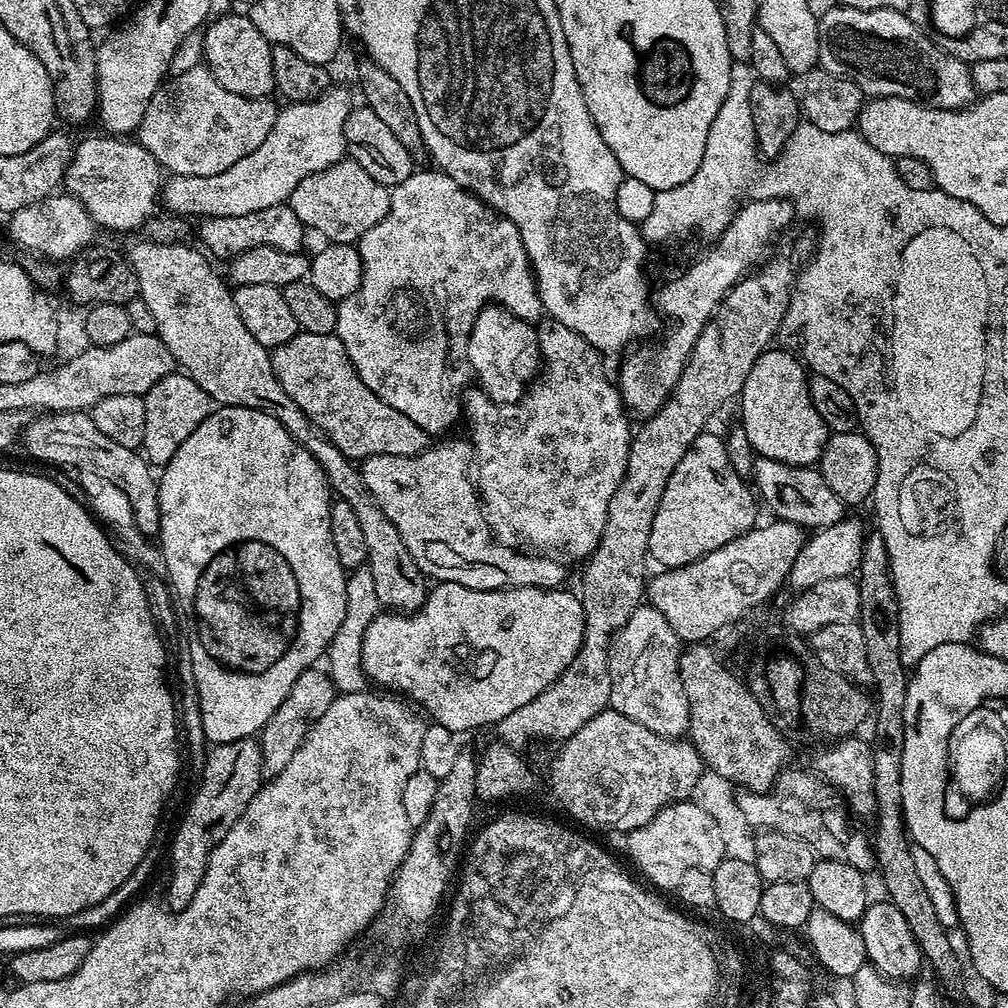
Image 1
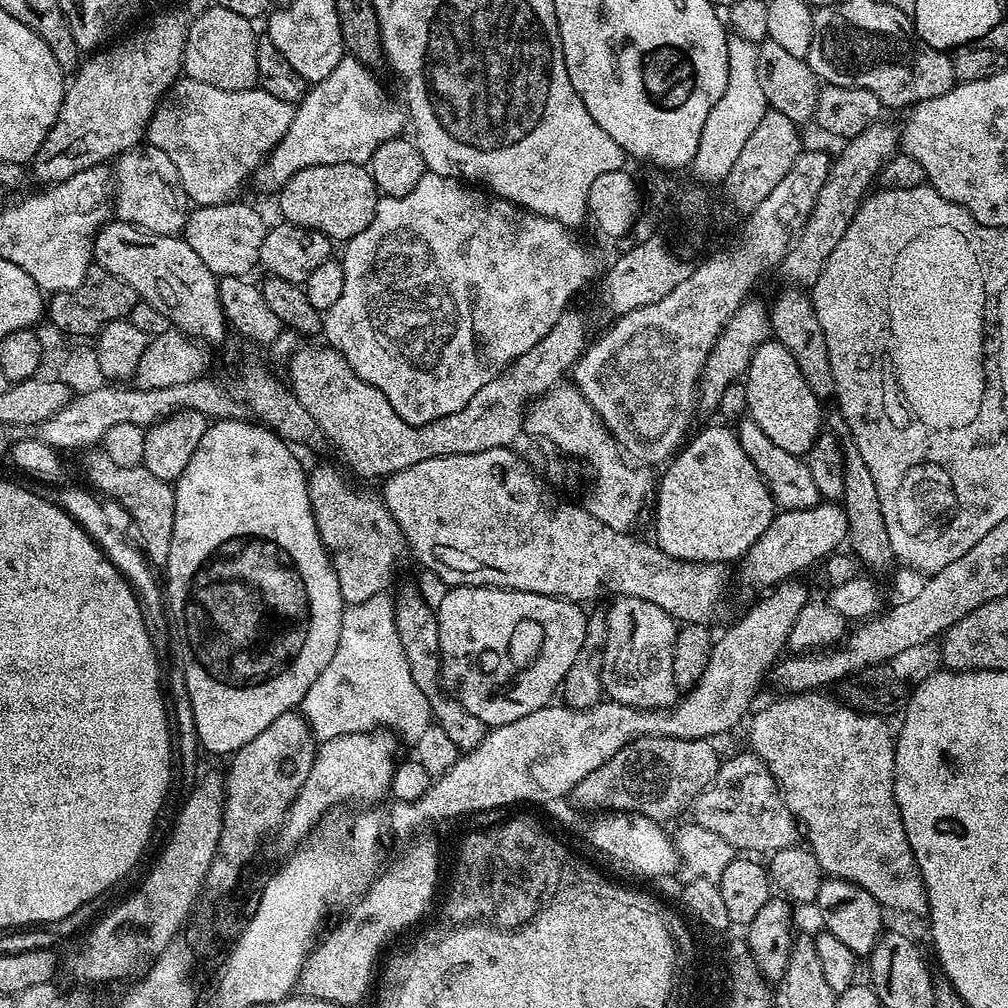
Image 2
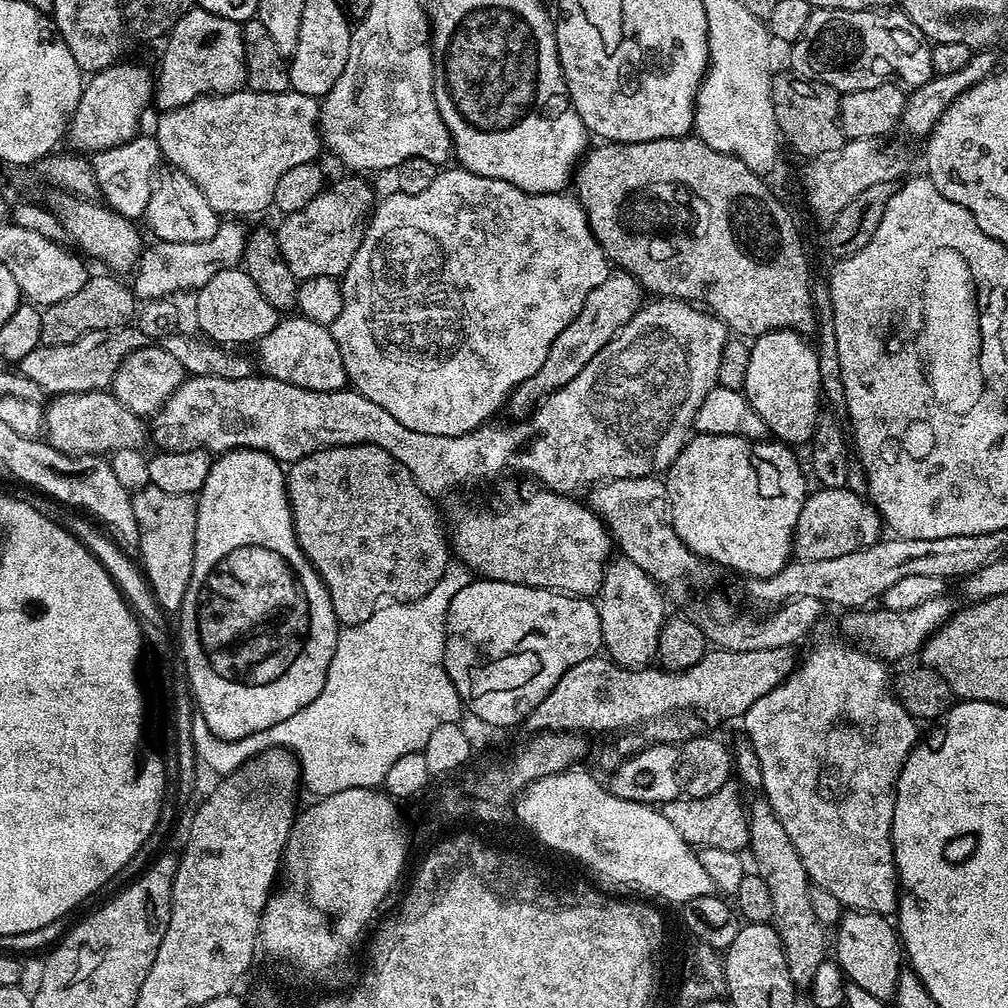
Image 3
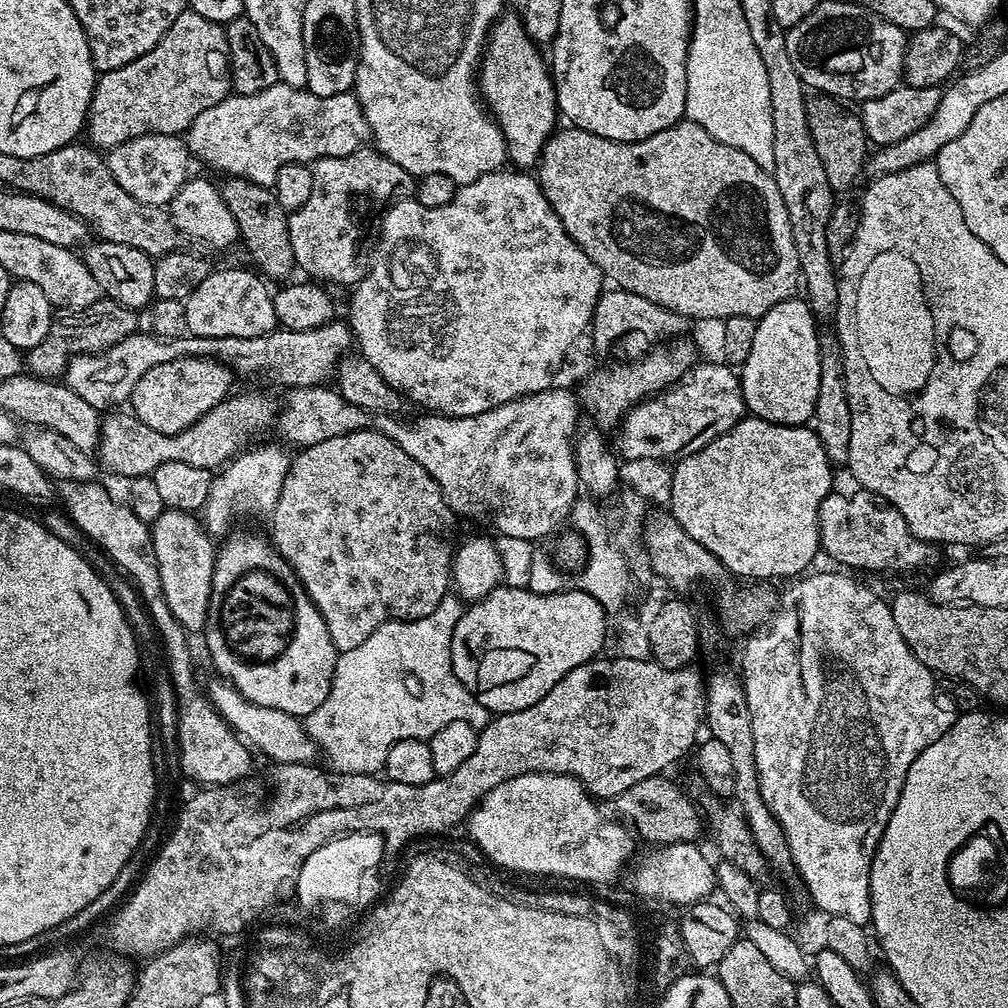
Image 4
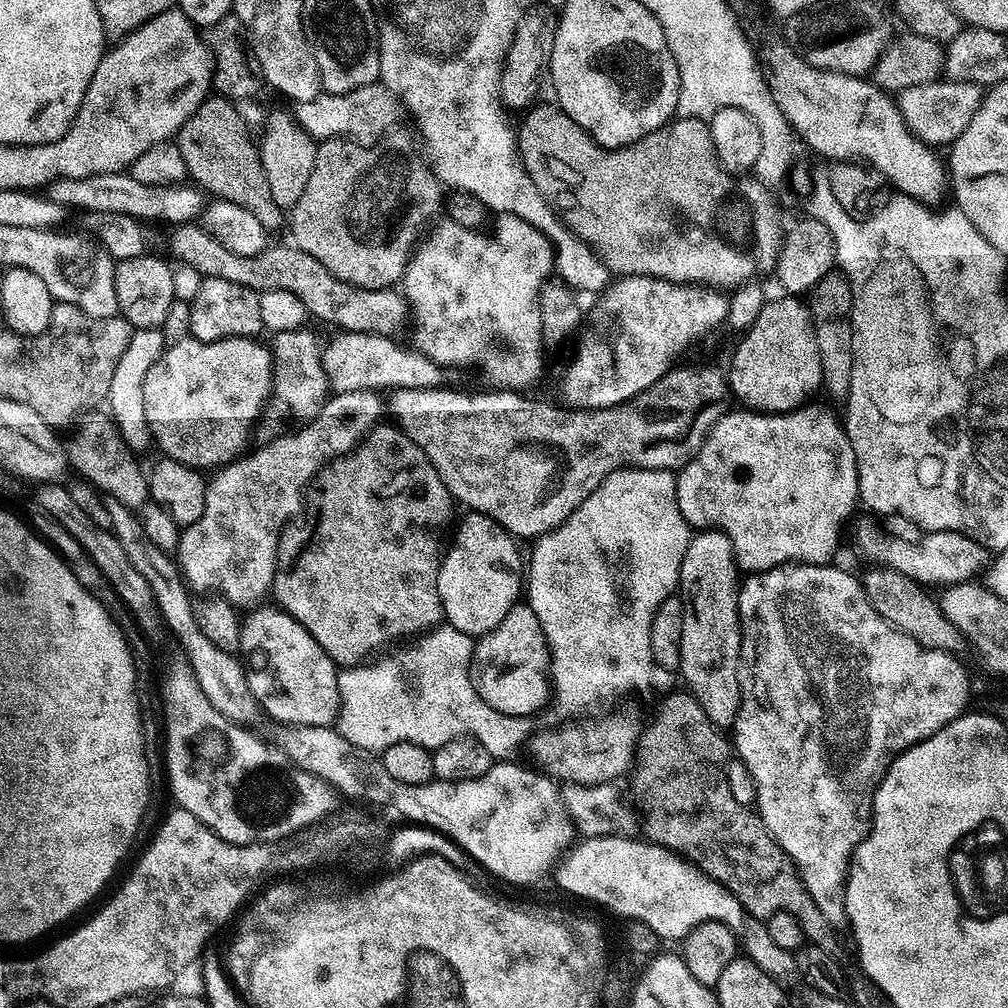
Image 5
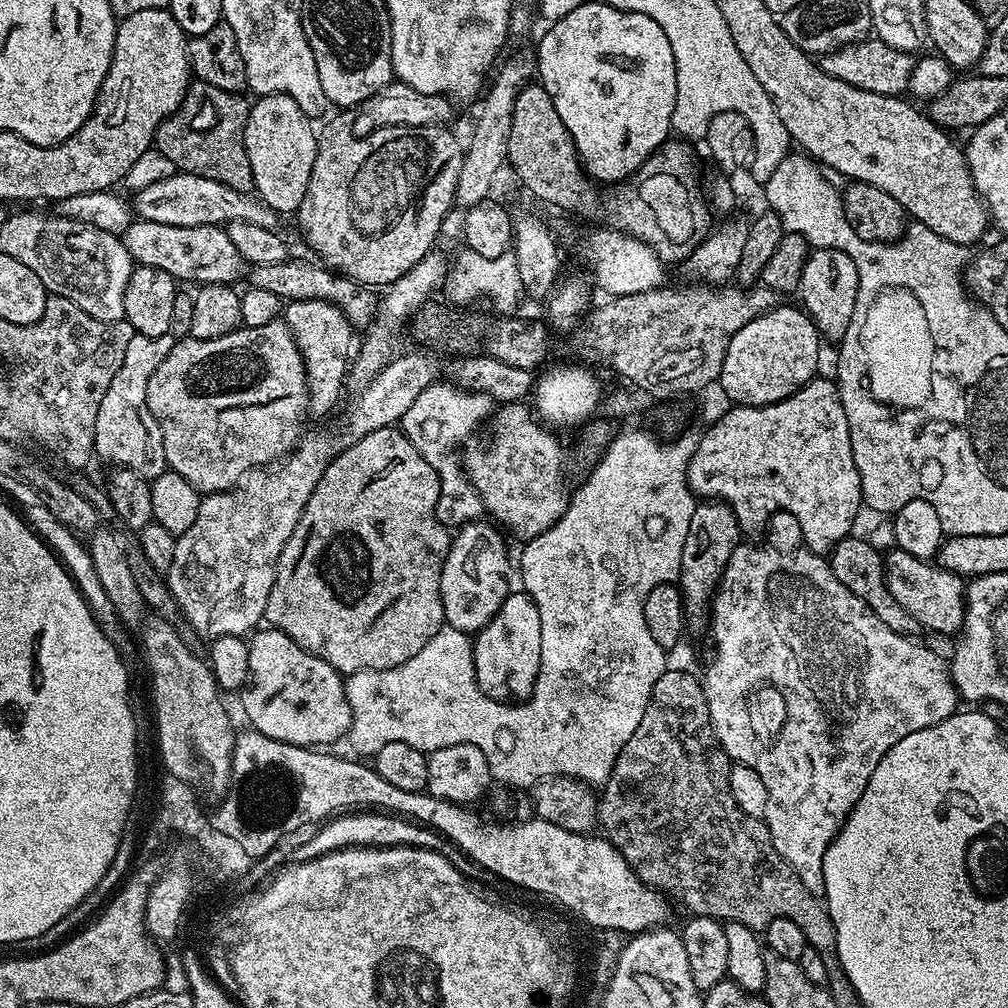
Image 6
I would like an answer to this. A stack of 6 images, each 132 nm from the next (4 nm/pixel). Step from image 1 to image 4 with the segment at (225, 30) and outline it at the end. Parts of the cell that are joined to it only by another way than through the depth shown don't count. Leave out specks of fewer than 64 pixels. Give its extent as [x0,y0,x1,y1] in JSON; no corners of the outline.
[86,10,232,150]

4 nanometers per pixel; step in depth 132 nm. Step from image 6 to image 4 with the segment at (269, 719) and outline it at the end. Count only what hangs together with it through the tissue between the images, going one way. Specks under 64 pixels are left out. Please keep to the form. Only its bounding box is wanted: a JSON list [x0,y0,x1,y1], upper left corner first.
[202,534,338,718]

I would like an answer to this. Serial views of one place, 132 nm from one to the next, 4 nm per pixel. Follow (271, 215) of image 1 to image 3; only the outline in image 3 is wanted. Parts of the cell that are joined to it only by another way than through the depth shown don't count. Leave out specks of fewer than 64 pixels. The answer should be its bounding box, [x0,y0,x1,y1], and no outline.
[130,218,249,301]

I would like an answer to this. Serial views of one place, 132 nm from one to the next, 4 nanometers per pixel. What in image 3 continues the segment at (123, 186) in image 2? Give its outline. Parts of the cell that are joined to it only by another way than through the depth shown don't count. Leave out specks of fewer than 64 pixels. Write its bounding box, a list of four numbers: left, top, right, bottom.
[142,167,222,244]

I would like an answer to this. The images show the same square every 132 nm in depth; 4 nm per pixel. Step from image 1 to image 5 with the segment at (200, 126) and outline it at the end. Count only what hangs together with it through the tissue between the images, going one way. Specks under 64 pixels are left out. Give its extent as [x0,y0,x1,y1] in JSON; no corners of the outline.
[298,83,402,144]

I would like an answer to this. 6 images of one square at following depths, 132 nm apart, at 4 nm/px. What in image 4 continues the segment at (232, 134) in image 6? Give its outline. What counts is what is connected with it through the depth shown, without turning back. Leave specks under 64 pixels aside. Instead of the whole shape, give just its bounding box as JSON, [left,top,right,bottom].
[218,176,296,281]

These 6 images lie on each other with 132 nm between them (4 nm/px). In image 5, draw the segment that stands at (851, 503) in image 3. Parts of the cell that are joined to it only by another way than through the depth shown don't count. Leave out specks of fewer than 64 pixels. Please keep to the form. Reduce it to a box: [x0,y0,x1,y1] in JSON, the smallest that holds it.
[856,520,990,586]

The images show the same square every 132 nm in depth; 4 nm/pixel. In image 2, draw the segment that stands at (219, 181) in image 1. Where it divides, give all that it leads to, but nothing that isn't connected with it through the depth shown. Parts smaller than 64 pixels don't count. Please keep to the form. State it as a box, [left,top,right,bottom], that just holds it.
[254,55,406,193]

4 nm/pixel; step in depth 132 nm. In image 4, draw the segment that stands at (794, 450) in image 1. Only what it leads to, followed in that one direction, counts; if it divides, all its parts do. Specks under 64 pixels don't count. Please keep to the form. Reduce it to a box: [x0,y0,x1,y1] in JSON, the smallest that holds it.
[739,298,820,426]

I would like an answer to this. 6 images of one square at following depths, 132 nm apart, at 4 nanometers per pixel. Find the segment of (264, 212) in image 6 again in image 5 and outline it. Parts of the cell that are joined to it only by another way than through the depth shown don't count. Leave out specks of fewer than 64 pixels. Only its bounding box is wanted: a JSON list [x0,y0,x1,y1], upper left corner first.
[46,171,206,226]

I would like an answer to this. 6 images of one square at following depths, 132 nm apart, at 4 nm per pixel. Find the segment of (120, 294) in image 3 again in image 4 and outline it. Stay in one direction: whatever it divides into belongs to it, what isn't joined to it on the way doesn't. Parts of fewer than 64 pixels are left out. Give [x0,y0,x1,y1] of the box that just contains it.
[27,298,137,380]

